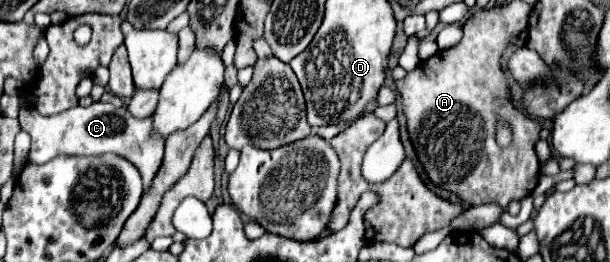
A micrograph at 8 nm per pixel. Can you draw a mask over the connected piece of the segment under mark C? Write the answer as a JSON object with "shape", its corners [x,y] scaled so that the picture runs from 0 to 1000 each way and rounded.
{"shape":[[[152,389],[149,405],[123,405],[90,443],[67,443],[57,412],[34,412],[31,466],[41,504],[51,519],[51,580],[48,618],[51,626],[74,626],[90,595],[146,595],[146,588],[172,588],[185,580],[225,634],[231,656],[234,695],[234,740],[244,725],[254,656],[264,634],[267,611],[267,565],[270,542],[251,511],[248,496],[248,450],[228,458],[215,450],[208,412],[192,412],[175,389]]]}

